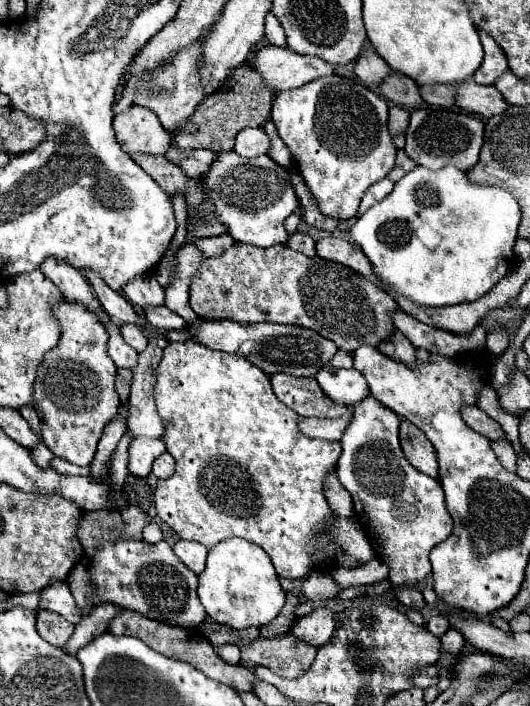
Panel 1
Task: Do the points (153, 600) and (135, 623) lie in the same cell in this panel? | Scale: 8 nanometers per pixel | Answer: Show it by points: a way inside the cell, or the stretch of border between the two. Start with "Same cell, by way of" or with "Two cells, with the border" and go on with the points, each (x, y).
Two cells, with the border (120, 610), (132, 610), (136, 613), (141, 613), (144, 617), (148, 617), (148, 619), (159, 621), (159, 624), (171, 625), (175, 628), (199, 628)

